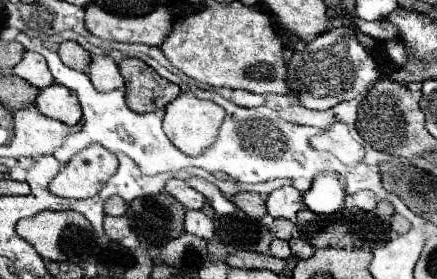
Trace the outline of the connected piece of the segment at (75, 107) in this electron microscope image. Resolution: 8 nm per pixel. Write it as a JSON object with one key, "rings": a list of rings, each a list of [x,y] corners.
{"rings":[[[52,84],[44,90],[40,90],[40,96],[36,98],[38,110],[54,120],[60,120],[64,124],[78,124],[82,118],[82,110],[78,104],[78,96],[70,92],[70,88]]]}

